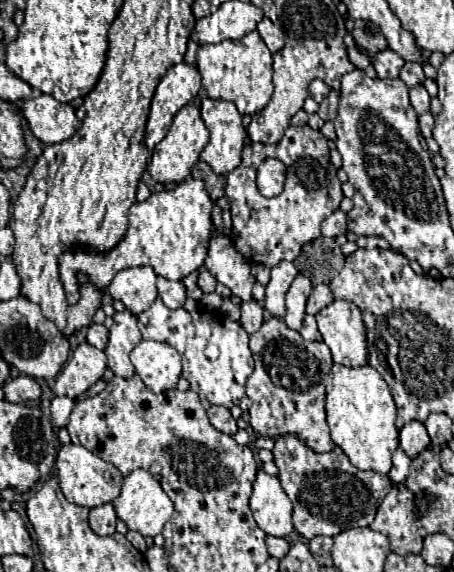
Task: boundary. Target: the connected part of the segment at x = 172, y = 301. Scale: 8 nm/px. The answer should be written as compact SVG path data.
M158 278L158 296L168 308L182 308L186 300L186 286L178 282L170 282L166 278Z

